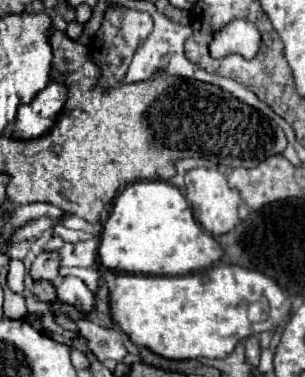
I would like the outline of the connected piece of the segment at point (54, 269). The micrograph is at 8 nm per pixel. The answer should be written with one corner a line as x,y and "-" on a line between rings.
40,253
30,267
30,275
34,281
46,279
46,281
54,283
54,279
58,277
58,267
60,267
58,253

